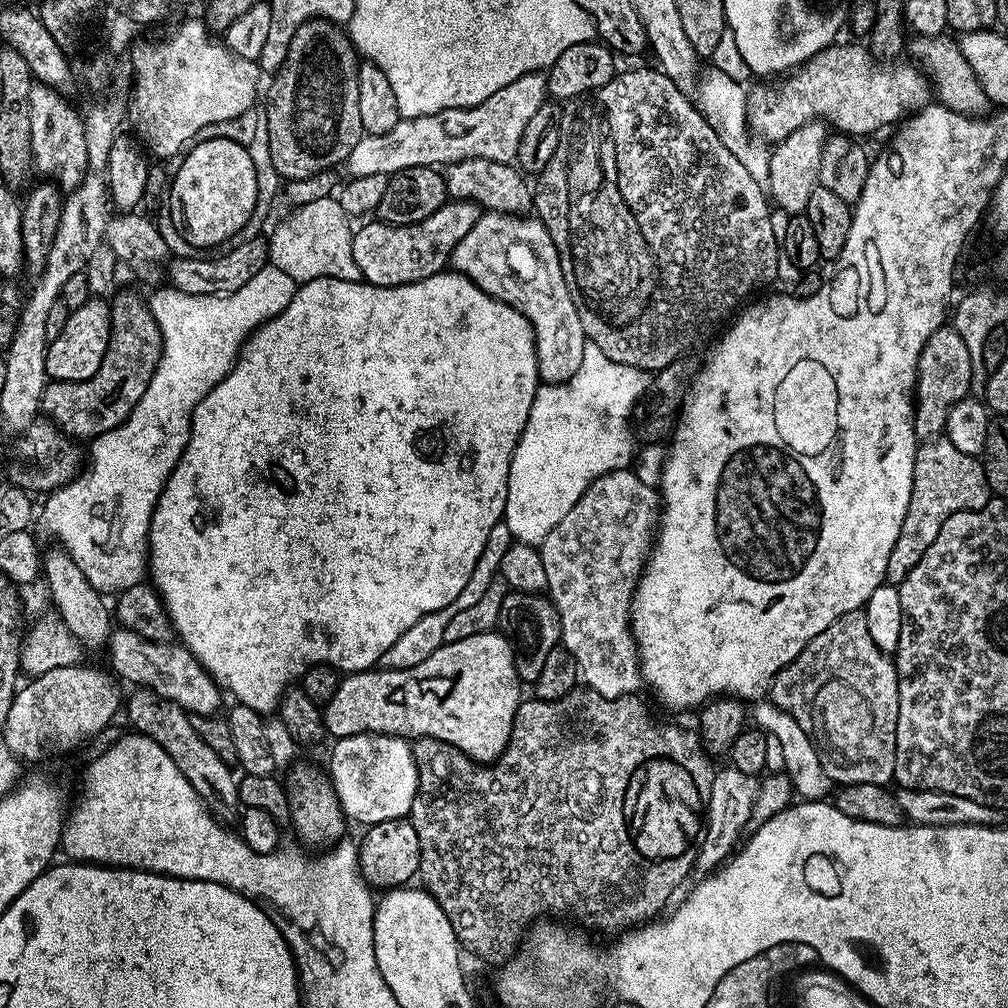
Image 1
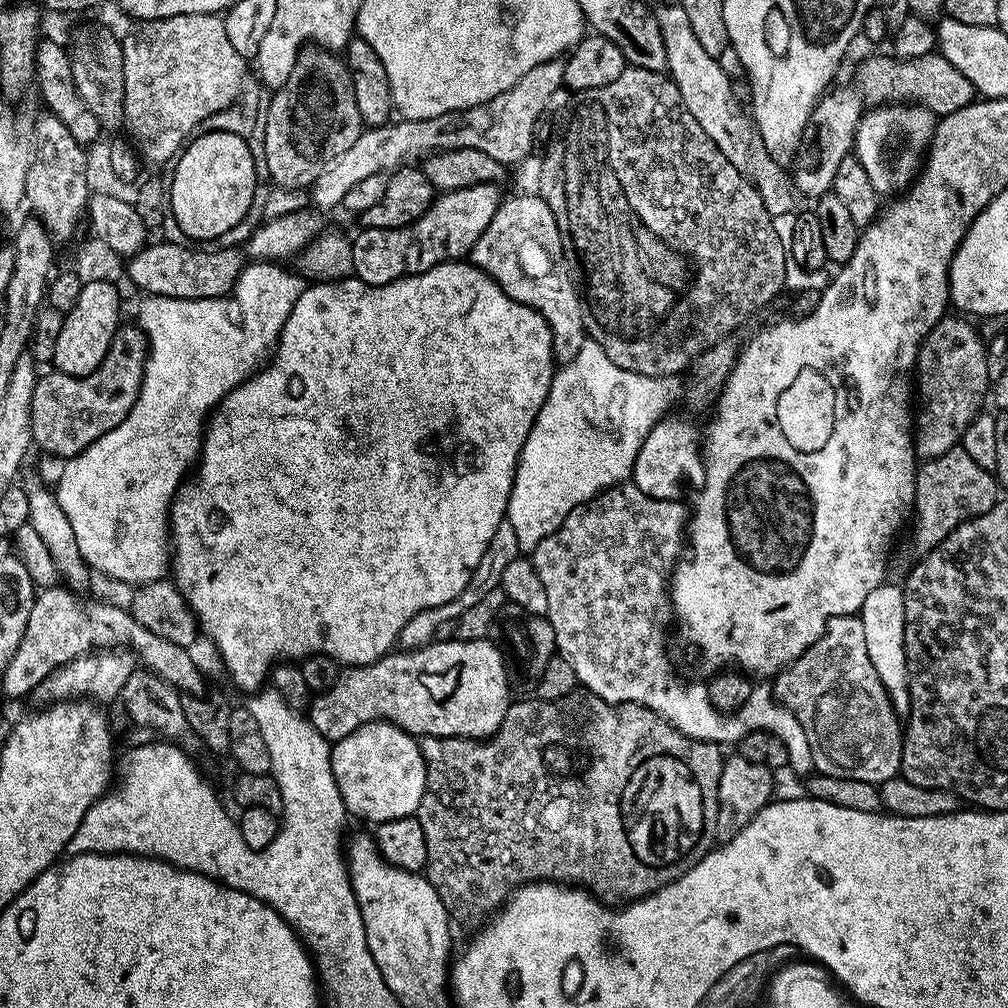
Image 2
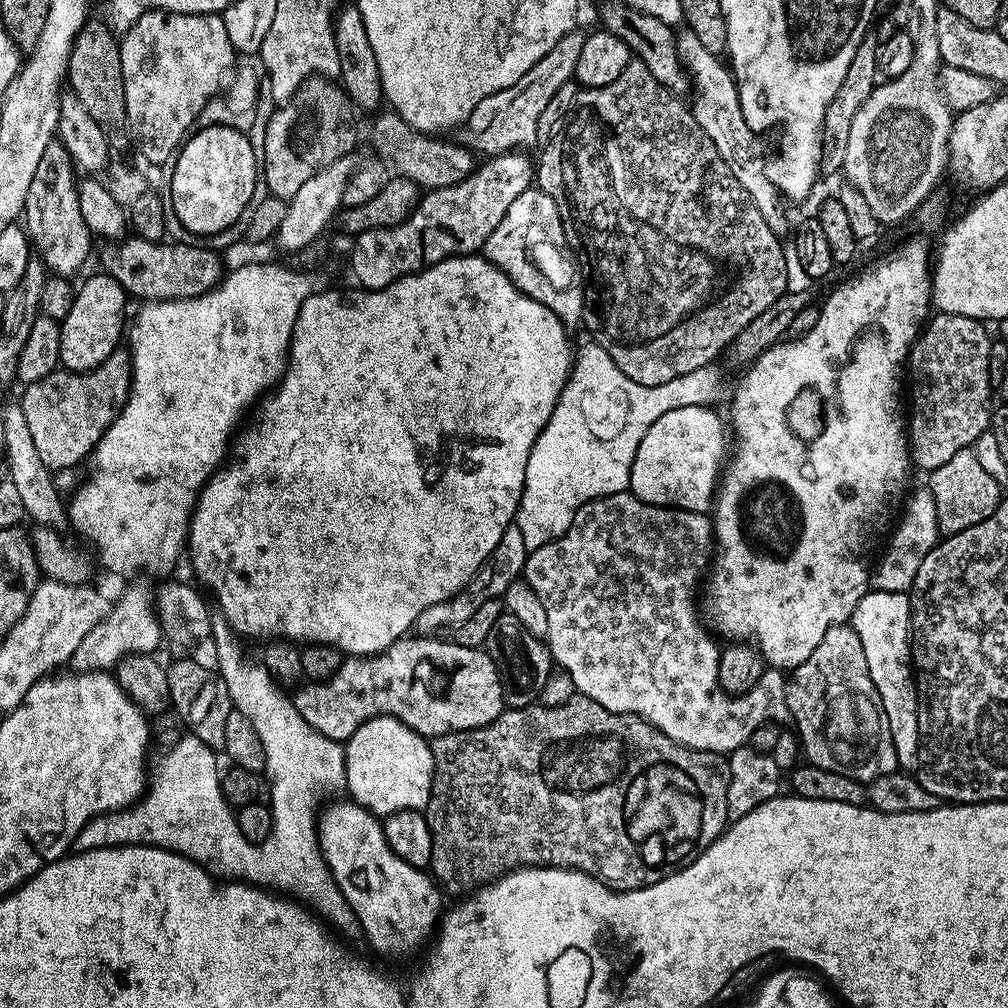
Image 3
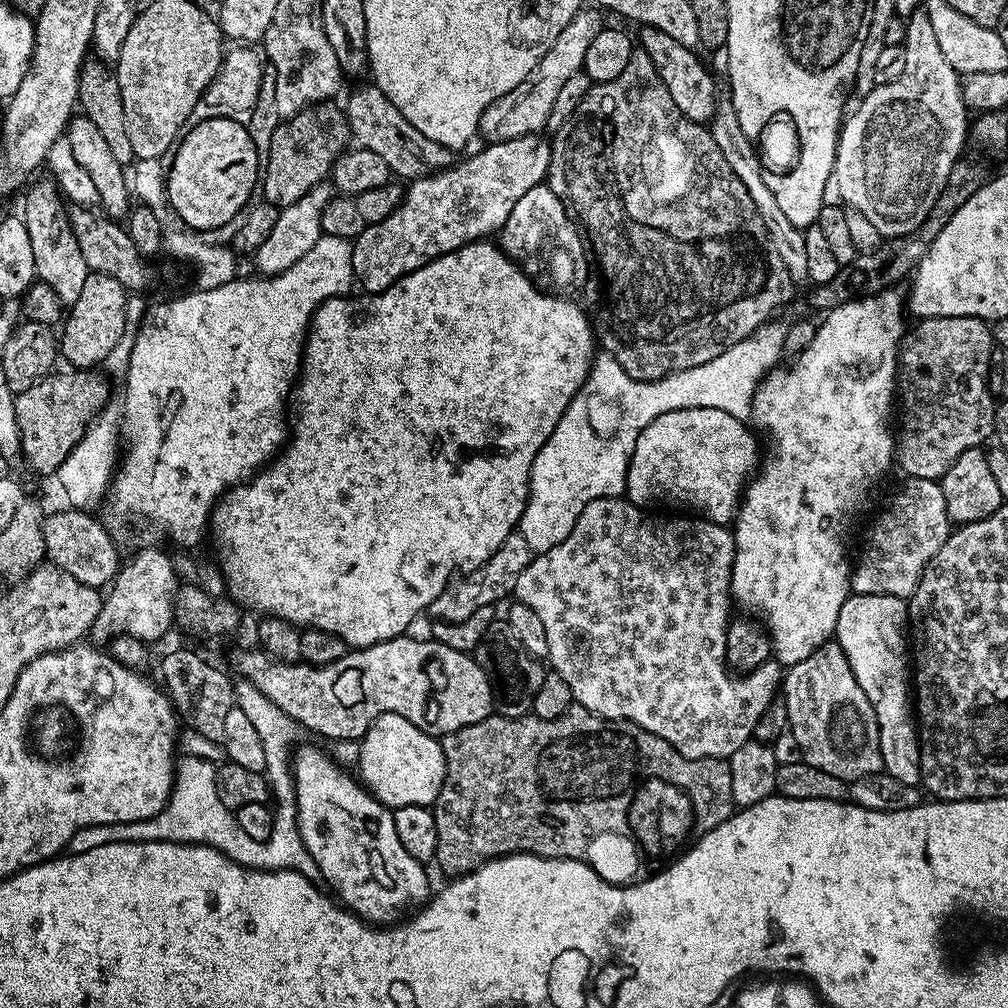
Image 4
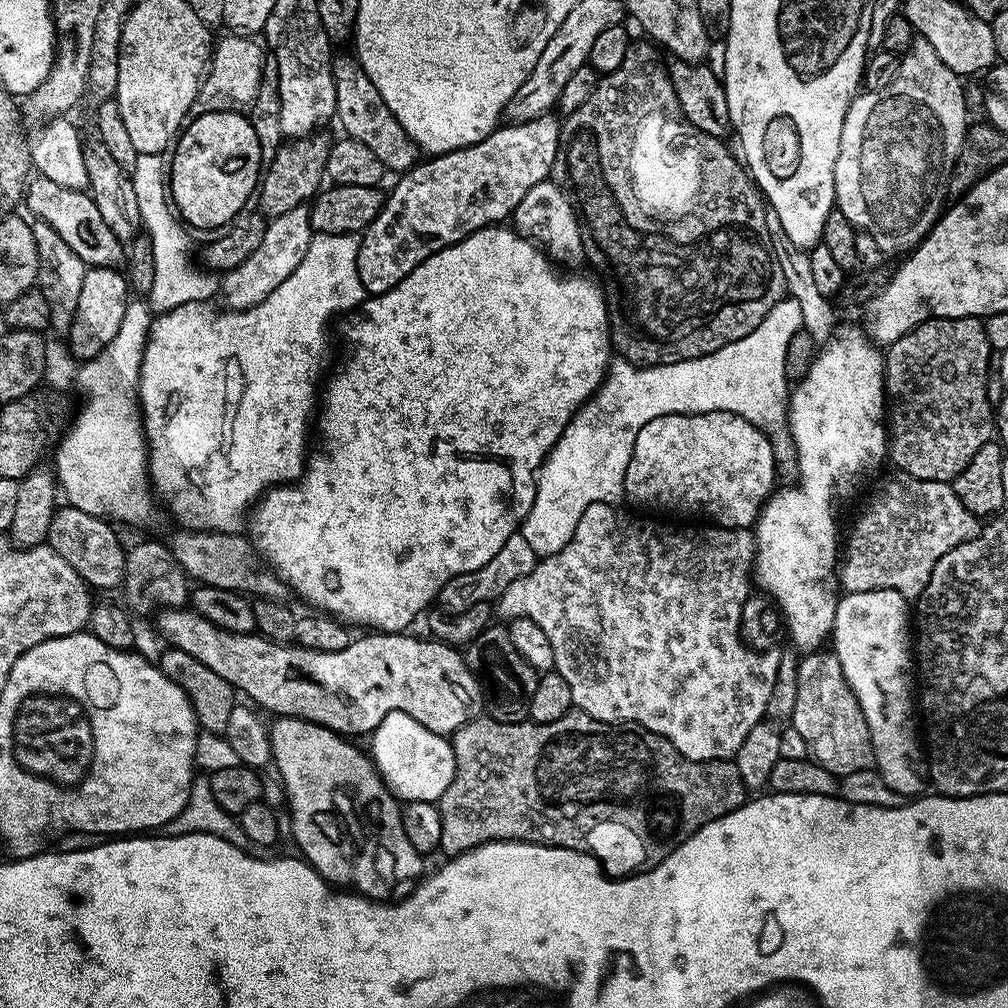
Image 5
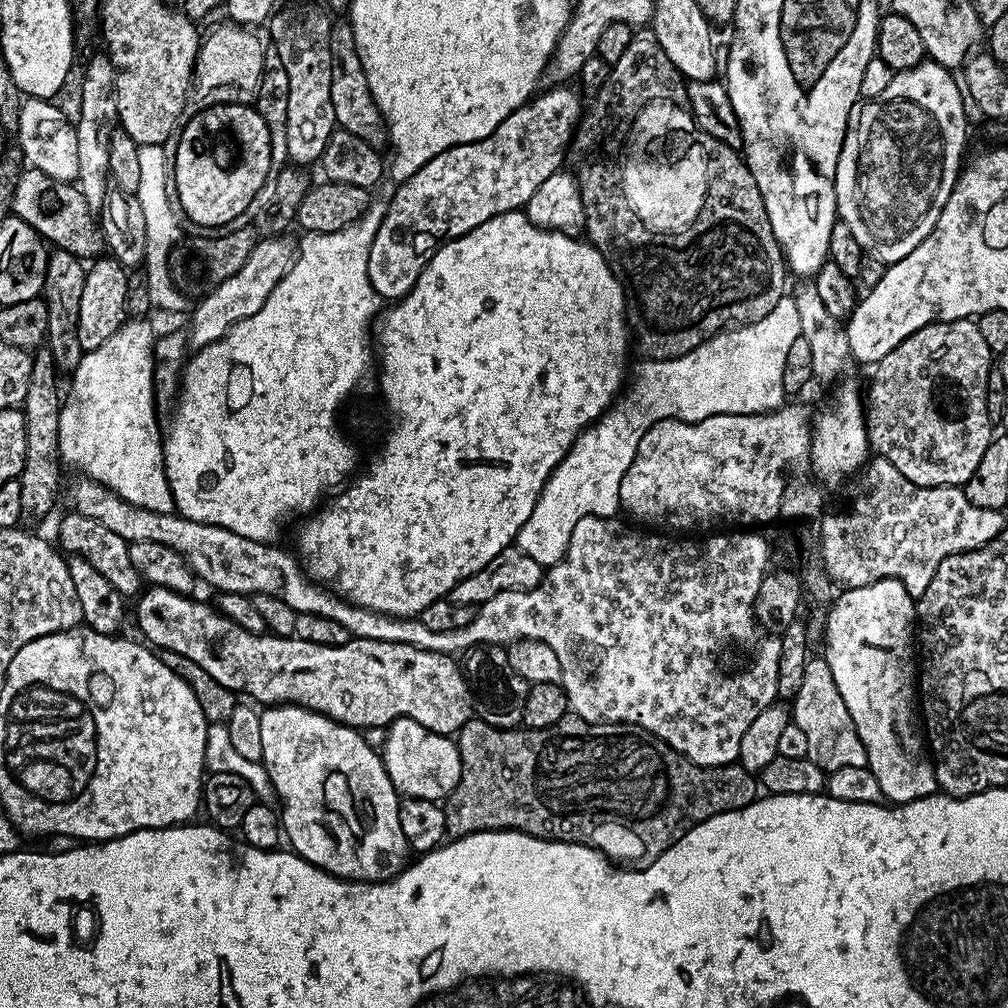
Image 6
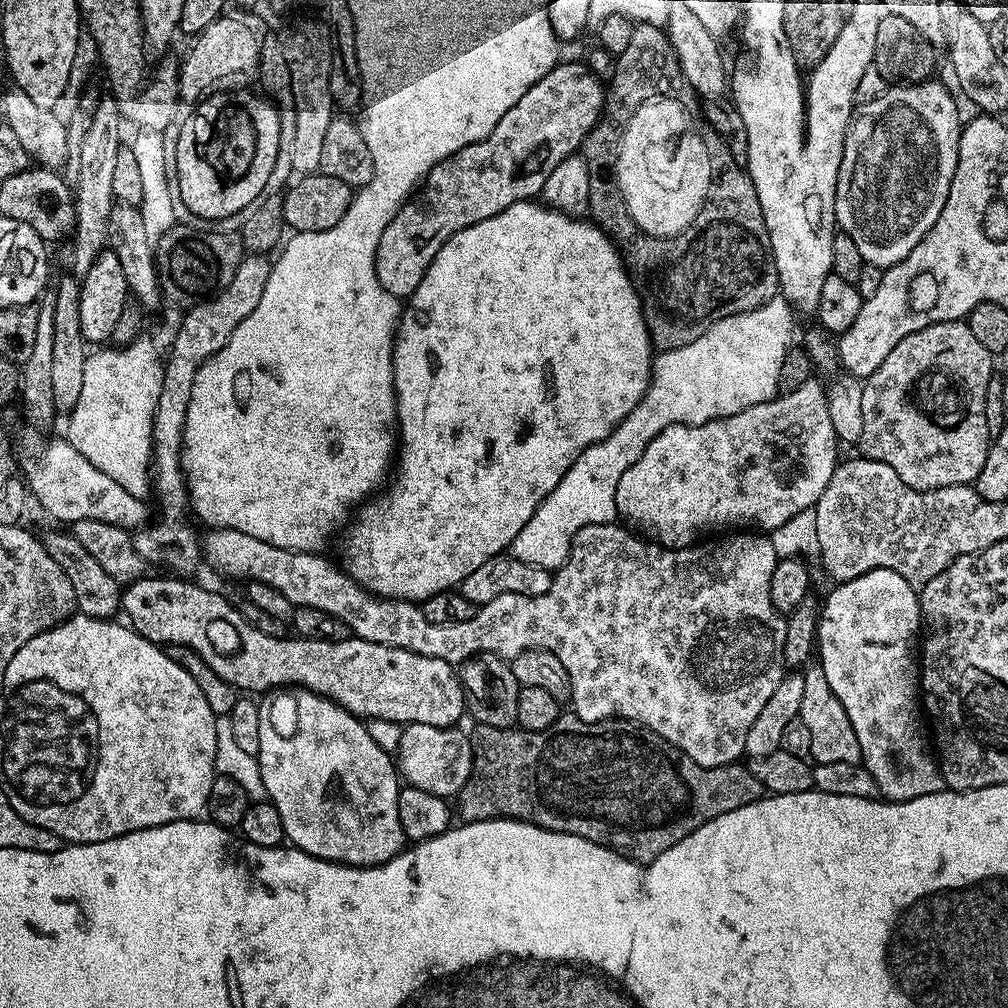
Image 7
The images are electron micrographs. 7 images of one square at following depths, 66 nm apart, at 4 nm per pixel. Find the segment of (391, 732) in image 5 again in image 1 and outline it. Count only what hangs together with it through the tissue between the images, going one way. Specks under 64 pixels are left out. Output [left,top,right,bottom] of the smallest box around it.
[327,732,418,826]

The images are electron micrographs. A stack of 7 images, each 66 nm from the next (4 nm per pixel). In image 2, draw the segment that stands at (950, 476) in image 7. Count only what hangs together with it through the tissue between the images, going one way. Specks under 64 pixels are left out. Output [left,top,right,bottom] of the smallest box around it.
[914,314,990,461]

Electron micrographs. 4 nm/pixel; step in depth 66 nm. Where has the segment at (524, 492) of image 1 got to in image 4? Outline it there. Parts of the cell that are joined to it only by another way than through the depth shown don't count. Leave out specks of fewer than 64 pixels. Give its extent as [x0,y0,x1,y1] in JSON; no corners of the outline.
[518,322,786,553]

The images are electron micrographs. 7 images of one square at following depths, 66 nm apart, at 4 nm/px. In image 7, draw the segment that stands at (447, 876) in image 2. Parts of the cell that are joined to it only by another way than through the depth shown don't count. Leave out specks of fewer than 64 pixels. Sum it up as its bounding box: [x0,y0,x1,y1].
[458,714,765,862]

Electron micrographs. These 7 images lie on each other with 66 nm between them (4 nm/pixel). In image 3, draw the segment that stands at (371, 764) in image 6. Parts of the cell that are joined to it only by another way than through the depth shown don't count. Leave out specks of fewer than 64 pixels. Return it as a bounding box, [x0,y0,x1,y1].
[318,803,442,956]

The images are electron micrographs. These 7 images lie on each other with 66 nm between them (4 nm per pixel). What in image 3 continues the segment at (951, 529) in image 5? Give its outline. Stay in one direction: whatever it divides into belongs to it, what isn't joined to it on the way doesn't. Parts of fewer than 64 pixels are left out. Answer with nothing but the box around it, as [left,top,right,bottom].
[870,486,942,592]

